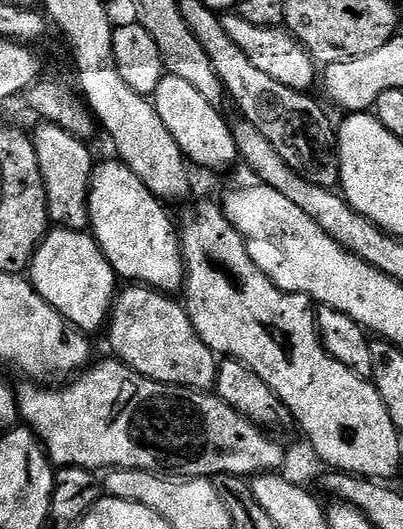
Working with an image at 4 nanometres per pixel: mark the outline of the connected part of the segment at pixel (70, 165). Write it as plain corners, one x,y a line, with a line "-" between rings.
41,122
38,125
37,129
32,129
31,139
39,158
39,170
43,174
49,219
59,228
86,231
90,227
89,189
95,175
95,159
89,153
90,145
58,124

